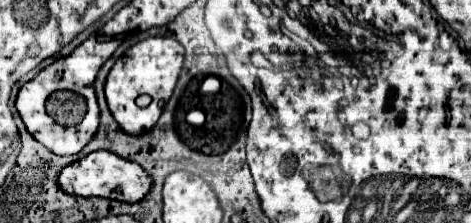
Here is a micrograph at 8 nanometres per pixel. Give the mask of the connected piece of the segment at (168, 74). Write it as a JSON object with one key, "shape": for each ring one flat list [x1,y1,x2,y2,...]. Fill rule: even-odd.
{"shape":[[151,36,151,38,145,38,145,40,137,42,135,46,131,46,115,62,115,66,111,68,107,82,105,82,105,96,107,96,107,104,109,104,113,118,119,122,119,126,127,134,133,134,133,136,143,134,155,126,155,122,159,120,159,116,163,112,165,102,173,94,179,72,183,68,183,56,185,56,185,50,175,38],[139,94,149,94,153,98,147,108,139,108,135,104,135,98]]}

